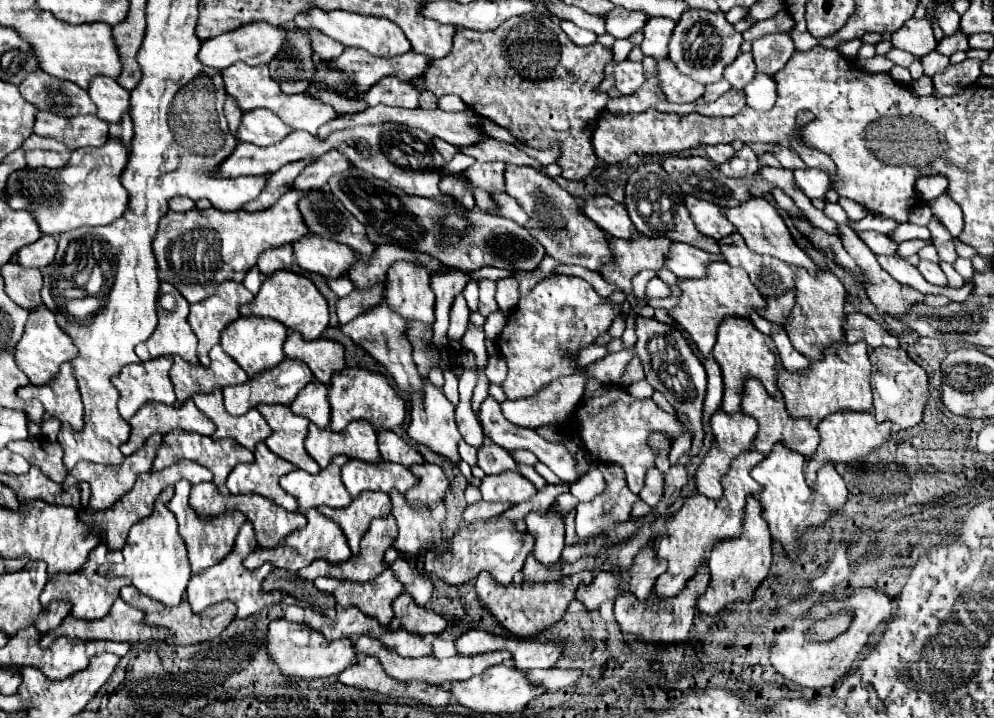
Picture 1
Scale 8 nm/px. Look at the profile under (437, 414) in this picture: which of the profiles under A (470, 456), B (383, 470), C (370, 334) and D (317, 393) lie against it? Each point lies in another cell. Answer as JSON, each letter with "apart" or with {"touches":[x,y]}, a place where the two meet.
{"A":{"touches":[458,449]},"B":"apart","C":{"touches":[422,391]},"D":"apart"}

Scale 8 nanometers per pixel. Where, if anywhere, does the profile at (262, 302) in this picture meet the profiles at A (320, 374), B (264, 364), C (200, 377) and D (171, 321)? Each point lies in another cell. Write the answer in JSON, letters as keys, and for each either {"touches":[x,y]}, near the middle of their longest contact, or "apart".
{"A":{"touches":[303,338]},"B":{"touches":[267,317]},"C":"apart","D":"apart"}

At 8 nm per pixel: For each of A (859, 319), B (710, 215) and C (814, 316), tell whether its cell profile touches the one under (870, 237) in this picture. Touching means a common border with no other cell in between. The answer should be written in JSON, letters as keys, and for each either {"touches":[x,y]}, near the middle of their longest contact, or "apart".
{"A":"apart","B":"apart","C":"apart"}

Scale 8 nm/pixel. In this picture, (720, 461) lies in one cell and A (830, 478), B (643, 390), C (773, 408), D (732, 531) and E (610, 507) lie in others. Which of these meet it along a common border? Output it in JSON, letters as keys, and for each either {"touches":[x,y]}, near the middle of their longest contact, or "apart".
{"A":"apart","B":"apart","C":{"touches":[757,425]},"D":{"touches":[721,480]},"E":"apart"}

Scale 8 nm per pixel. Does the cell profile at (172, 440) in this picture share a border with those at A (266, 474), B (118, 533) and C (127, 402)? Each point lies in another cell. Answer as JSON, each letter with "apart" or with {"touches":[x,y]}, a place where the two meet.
{"A":{"touches":[232,470]},"B":{"touches":[187,460]},"C":"apart"}

